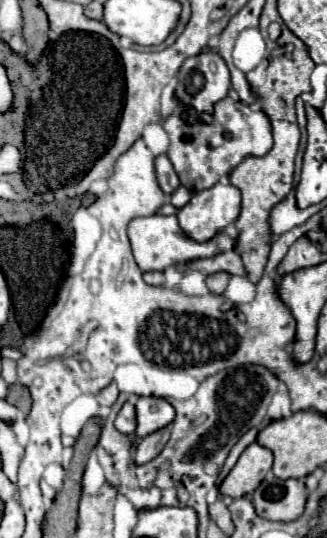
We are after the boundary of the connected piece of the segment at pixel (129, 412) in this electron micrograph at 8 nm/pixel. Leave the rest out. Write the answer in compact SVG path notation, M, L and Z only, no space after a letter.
M126 402L116 418L116 430L120 434L134 434L136 430L136 408L132 402Z

